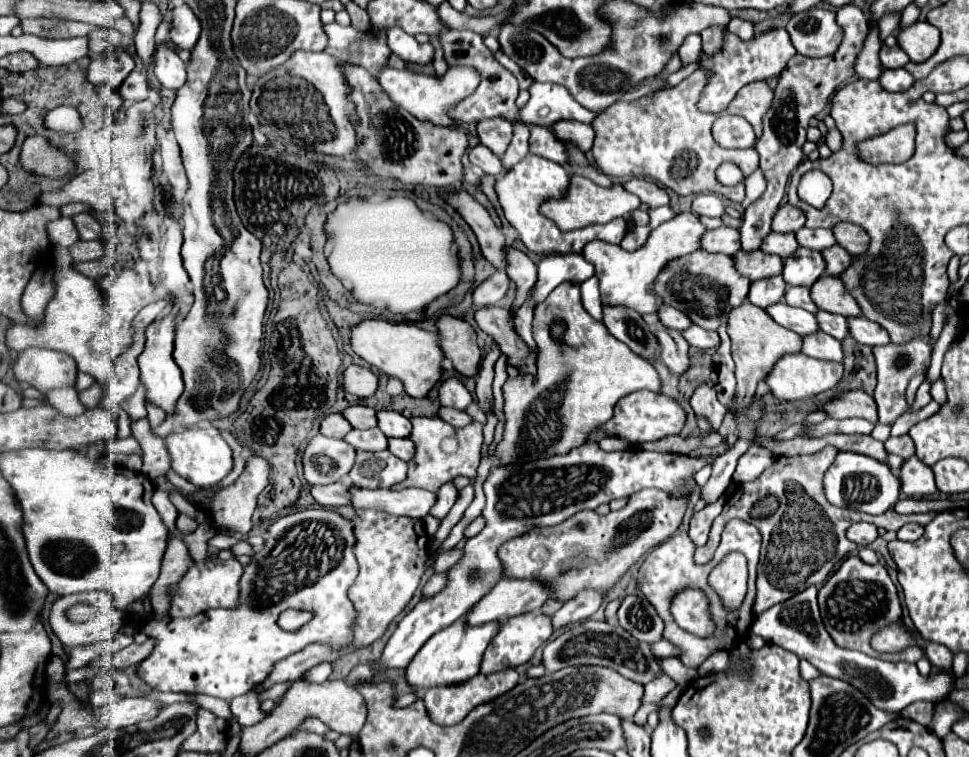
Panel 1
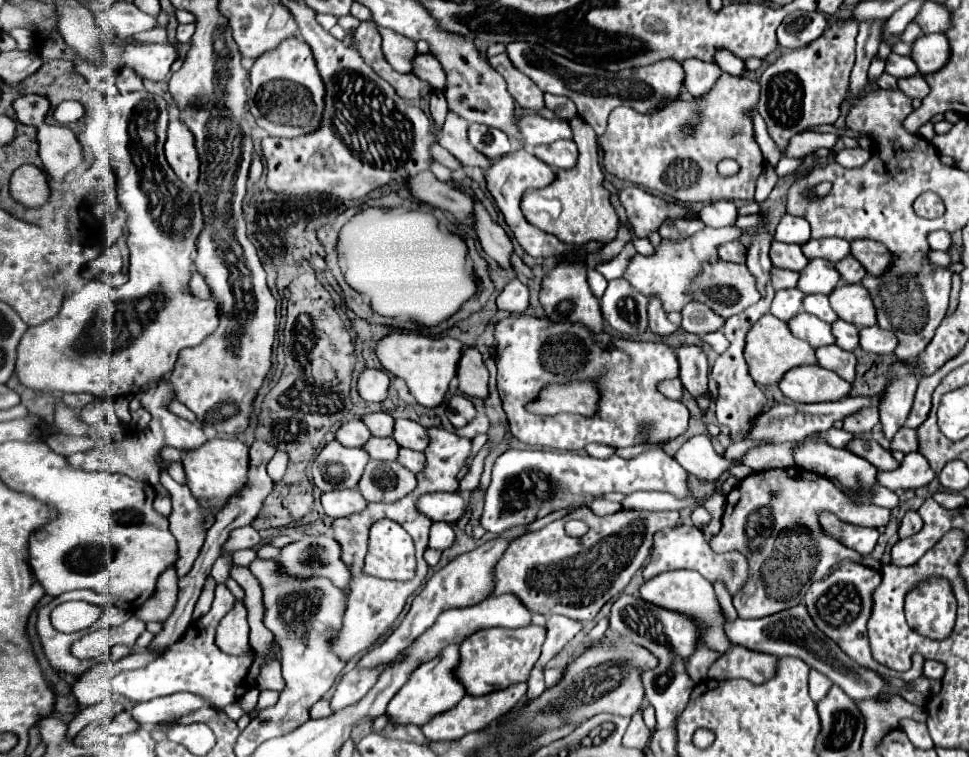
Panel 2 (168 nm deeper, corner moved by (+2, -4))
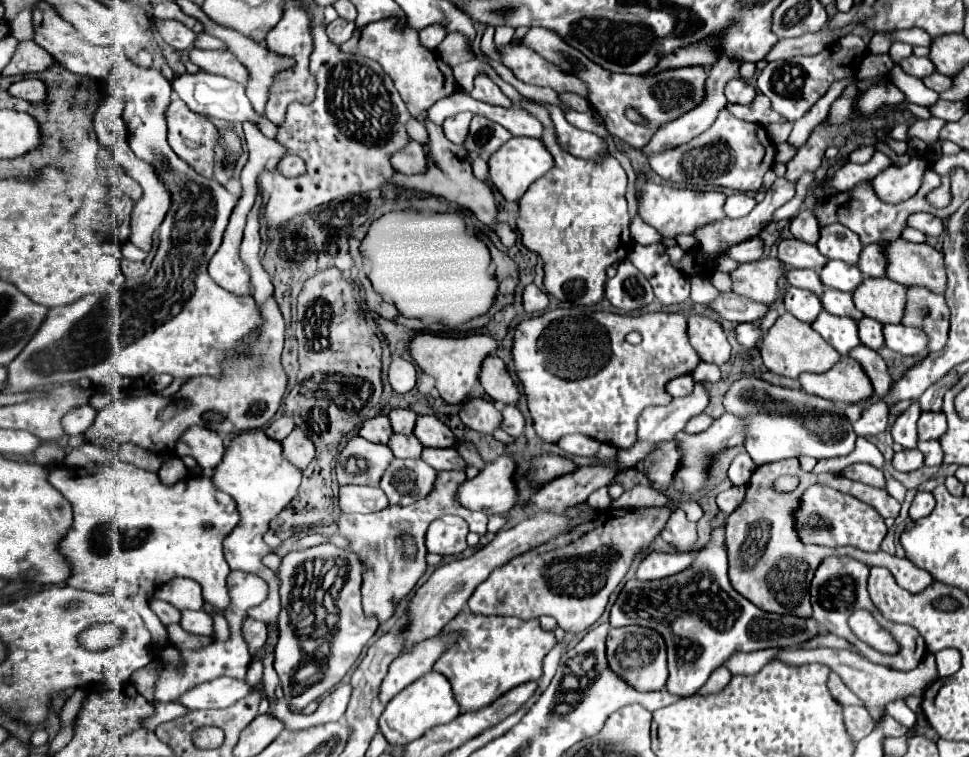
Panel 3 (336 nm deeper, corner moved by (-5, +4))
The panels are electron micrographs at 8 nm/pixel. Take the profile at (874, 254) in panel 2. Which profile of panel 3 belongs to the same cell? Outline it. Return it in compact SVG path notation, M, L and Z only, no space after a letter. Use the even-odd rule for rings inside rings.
M903 238L895 242L883 242L883 254L887 260L885 276L903 286L925 286L937 294L943 294L947 276L943 254L929 244L913 244Z

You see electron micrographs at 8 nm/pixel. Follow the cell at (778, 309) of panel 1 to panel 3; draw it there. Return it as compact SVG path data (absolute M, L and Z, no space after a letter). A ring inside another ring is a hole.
M825 310L819 312L819 316L811 322L813 330L819 332L841 356L845 356L853 346L861 344L857 336L857 322L851 318L833 316Z

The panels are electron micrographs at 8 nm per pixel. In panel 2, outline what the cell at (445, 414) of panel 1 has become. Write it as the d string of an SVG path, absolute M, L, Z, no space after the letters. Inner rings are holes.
M478 414L466 428L460 428L460 430L456 430L456 434L458 436L464 436L464 438L474 438L476 434L486 434L488 430L490 430L490 420L488 420L488 416L486 414Z

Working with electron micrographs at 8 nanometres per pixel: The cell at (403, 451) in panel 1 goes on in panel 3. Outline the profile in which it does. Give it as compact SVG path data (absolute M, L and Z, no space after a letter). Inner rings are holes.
M425 446L421 452L421 460L427 462L431 468L439 470L459 470L465 466L459 452L455 448L429 448Z

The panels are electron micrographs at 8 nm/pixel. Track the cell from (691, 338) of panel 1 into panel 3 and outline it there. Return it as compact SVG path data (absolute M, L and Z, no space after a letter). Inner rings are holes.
M737 324L735 326L735 338L743 348L751 348L759 342L761 330L757 328L757 324Z

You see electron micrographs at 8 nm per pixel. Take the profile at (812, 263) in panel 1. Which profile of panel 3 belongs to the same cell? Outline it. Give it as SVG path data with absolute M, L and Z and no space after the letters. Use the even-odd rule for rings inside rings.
M829 260L821 270L819 270L819 278L825 284L825 288L835 288L835 290L843 290L843 292L853 292L861 280L863 274L859 272L857 266L845 264L841 260Z

